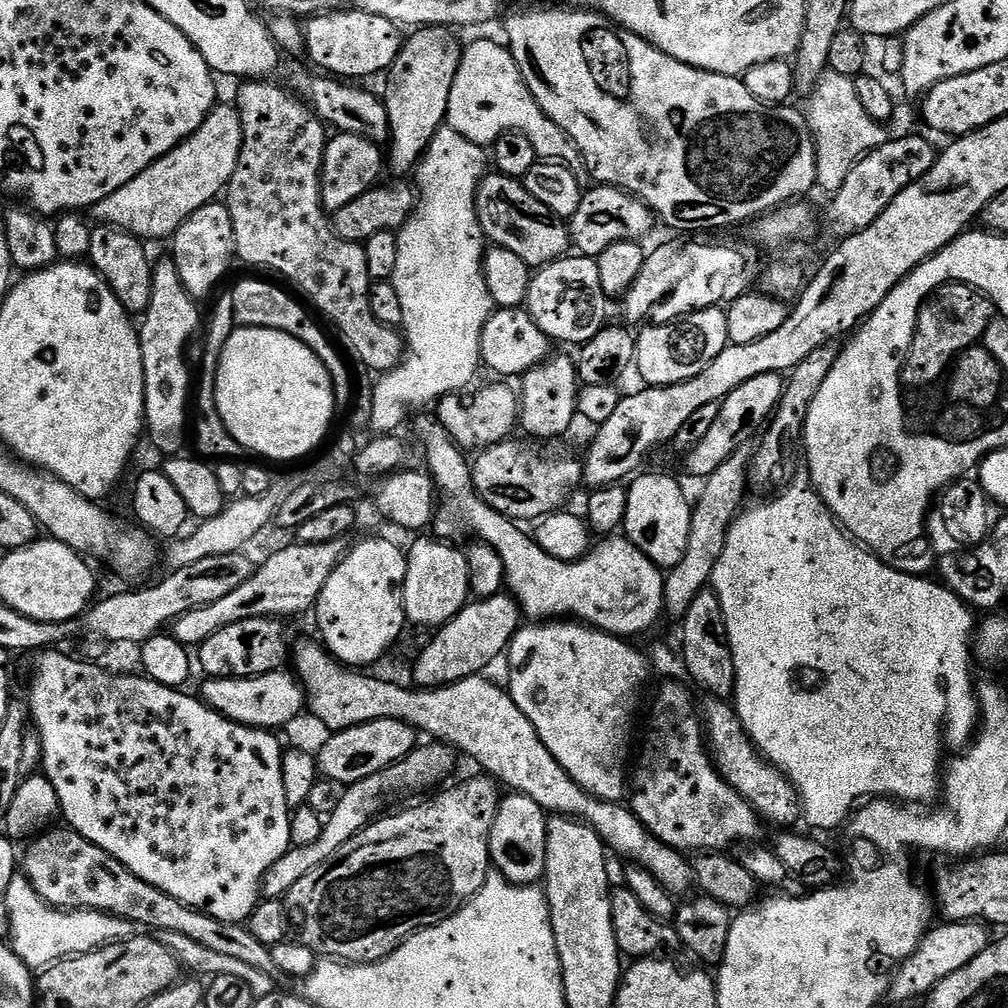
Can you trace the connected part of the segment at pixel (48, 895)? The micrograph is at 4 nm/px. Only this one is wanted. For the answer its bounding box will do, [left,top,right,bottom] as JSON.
[22,826,272,972]

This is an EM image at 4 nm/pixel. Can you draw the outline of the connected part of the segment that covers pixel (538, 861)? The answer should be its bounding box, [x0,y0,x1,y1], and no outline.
[488,792,548,884]

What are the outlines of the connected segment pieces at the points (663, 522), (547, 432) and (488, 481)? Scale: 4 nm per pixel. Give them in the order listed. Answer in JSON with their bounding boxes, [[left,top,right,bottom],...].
[[623,472,690,570],[519,355,581,441],[471,438,584,522]]

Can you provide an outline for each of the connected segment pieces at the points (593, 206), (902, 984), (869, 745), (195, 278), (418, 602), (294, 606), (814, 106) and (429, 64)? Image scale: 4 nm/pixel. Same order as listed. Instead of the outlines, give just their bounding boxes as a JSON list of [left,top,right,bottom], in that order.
[[570,186,654,256],[887,920,989,1004],[710,478,982,828],[170,202,237,302],[404,538,470,629],[171,539,350,646],[806,71,889,194],[382,26,465,178]]

